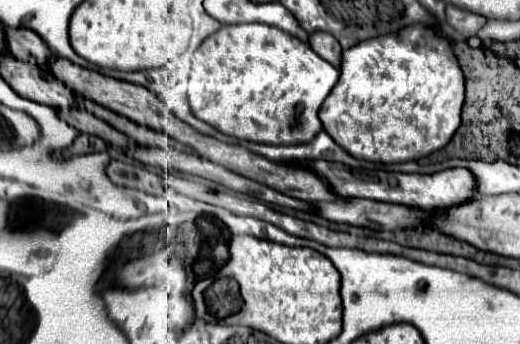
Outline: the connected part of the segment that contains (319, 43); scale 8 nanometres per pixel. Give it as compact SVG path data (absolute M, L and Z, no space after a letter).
M313 33L309 37L309 45L311 45L311 49L315 49L315 53L319 53L319 57L323 57L325 61L329 61L331 65L335 65L339 69L343 49L341 49L339 41L335 41L335 37L331 37L327 33Z

